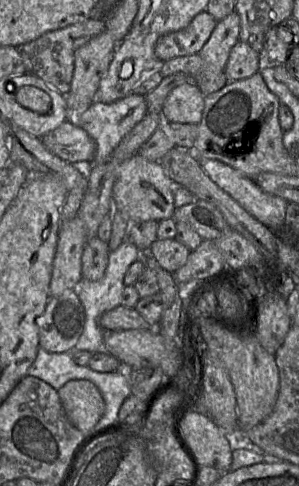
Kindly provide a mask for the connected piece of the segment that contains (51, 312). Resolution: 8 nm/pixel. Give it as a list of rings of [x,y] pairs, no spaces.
[[[74,289],[50,297],[38,320],[40,347],[51,353],[70,352],[82,333],[84,308]]]

